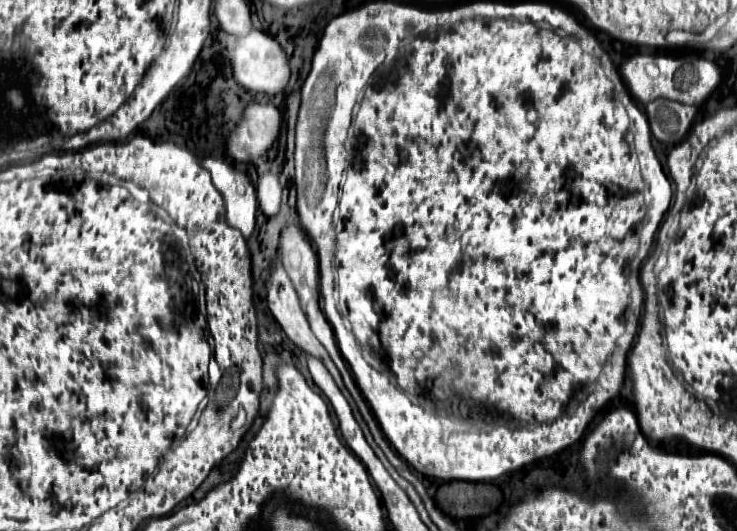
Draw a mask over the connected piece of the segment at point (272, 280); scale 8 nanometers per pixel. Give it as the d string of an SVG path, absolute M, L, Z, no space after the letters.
M275 259L271 277L267 281L267 301L269 301L269 309L273 313L273 317L277 319L277 323L281 325L281 329L285 331L285 335L305 353L309 353L311 357L323 361L323 349L321 345L317 345L317 339L313 337L309 323L301 311L299 305L299 297L287 277L287 273L281 269L279 259Z

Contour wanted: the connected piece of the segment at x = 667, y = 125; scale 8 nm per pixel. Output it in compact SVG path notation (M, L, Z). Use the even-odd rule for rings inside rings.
M657 99L645 105L651 133L665 145L679 145L687 139L697 107L685 107L677 101Z

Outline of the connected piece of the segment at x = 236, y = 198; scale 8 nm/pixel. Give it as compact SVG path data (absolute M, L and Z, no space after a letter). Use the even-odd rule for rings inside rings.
M217 157L201 159L201 165L209 169L213 185L223 193L227 207L227 223L231 227L237 227L249 239L257 215L257 195L249 177L245 172Z

